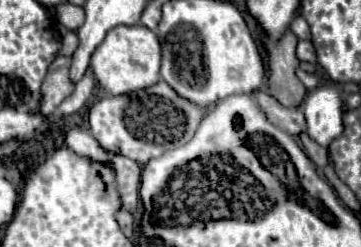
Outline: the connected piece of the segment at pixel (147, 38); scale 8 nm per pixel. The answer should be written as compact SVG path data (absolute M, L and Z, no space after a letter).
M137 24L137 26L115 26L107 32L105 40L97 46L91 56L91 70L97 84L107 90L111 96L131 94L133 90L143 90L159 82L161 66L161 46L155 32Z

